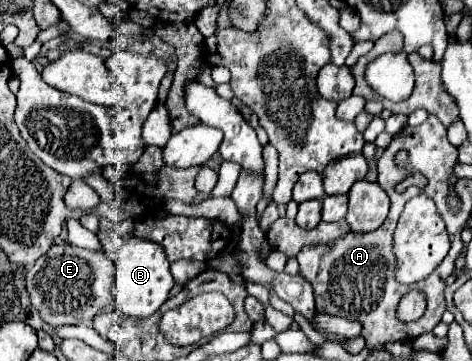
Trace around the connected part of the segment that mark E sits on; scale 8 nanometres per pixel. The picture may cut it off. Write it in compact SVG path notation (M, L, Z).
M57 243L29 269L25 287L31 295L31 303L39 309L39 315L45 323L77 325L91 321L111 303L113 271L113 261L105 253L79 249L71 243Z

